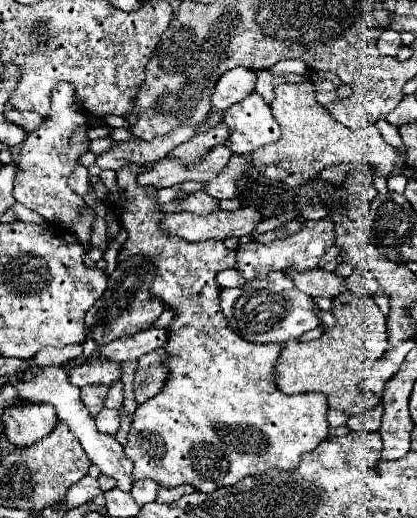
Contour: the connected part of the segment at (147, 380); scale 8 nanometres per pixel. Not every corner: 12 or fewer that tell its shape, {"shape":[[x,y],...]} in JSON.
{"shape":[[163,349],[139,357],[133,381],[137,405],[161,391]]}

